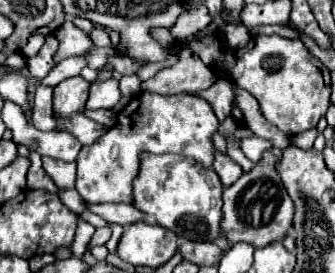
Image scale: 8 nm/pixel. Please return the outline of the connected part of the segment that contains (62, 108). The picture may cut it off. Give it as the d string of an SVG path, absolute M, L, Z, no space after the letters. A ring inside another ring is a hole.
M72 76L54 88L54 112L60 122L60 130L72 132L80 142L96 142L108 132L106 126L86 118L82 114L84 100L88 98L90 82L82 76Z

